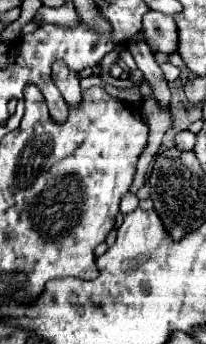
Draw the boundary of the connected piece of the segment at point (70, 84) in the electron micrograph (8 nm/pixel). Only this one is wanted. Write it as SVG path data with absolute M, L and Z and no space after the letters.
M63 61L53 63L53 81L59 87L63 99L69 107L75 107L81 103L81 87L79 87L79 73L69 69Z

